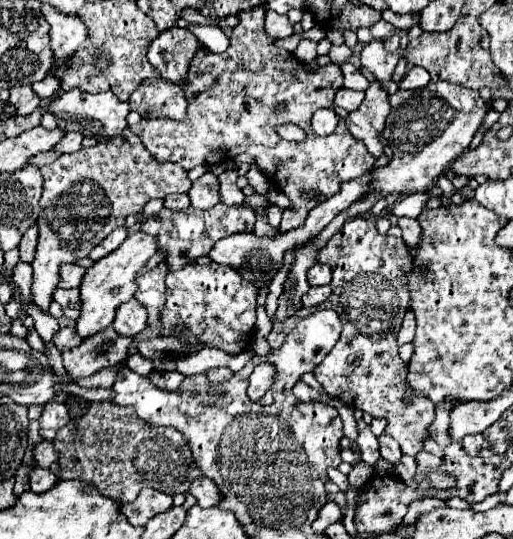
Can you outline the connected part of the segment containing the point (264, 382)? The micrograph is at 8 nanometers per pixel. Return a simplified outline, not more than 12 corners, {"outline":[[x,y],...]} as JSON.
{"outline":[[275,370],[253,372],[249,377],[247,394],[261,400],[270,387]]}

